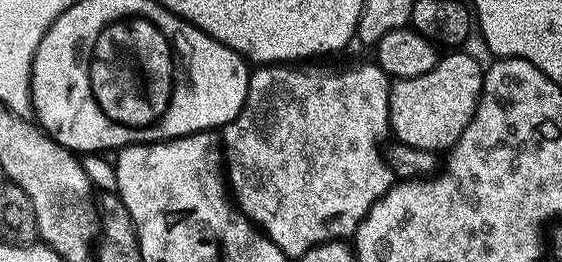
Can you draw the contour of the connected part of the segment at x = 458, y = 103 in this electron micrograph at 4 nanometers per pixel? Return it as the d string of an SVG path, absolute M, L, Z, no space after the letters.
M449 53L431 73L414 79L399 79L389 92L391 131L397 143L406 143L415 149L445 153L463 137L467 125L477 112L483 93L486 68L469 55Z

